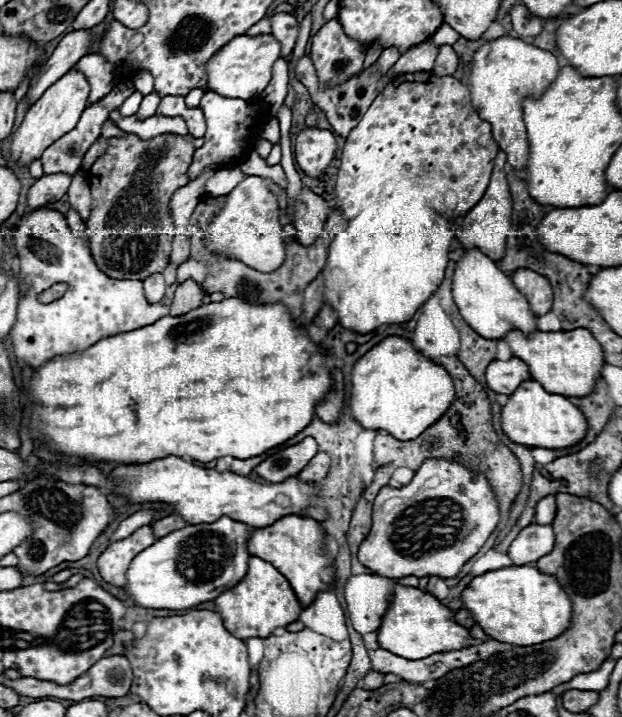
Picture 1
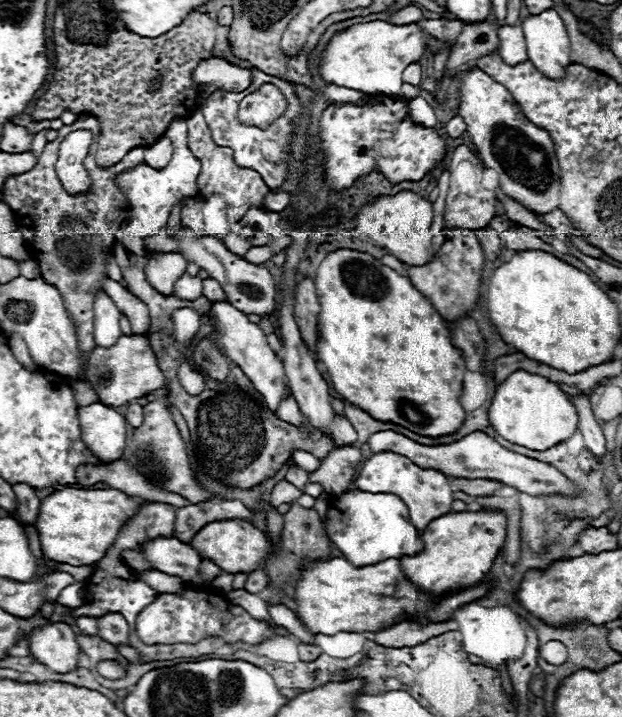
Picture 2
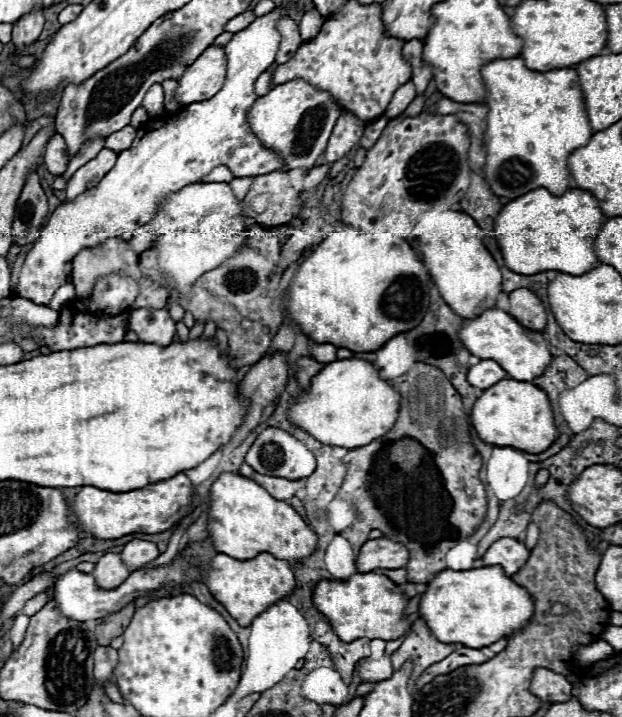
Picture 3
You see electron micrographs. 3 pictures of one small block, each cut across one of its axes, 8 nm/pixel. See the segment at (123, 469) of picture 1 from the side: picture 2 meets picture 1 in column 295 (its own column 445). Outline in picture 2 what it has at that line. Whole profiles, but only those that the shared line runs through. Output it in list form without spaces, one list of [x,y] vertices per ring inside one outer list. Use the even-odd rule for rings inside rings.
[[[380,452],[374,454],[358,472],[356,478],[356,488],[358,490],[366,490],[370,494],[398,494],[398,498],[404,500],[404,504],[408,506],[408,514],[412,524],[418,530],[424,530],[432,520],[448,514],[452,510],[452,488],[450,488],[450,480],[432,468],[420,468],[416,464],[412,464],[408,458],[392,454],[392,452]]]

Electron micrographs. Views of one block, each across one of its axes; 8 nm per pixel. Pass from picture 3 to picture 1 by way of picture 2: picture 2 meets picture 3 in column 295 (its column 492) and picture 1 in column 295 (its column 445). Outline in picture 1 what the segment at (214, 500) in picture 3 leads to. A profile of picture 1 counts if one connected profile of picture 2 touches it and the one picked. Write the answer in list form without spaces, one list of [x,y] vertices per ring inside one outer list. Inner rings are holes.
[[[292,514],[292,516],[280,518],[272,526],[256,528],[254,534],[250,536],[248,550],[252,556],[258,556],[258,558],[274,564],[288,578],[302,608],[306,608],[310,602],[314,602],[318,592],[324,592],[330,586],[330,582],[334,578],[334,574],[330,578],[326,578],[326,572],[330,572],[330,568],[332,568],[332,560],[322,552],[324,536],[326,536],[326,532],[320,526],[320,522],[316,522],[314,518],[304,518],[304,516]]]

